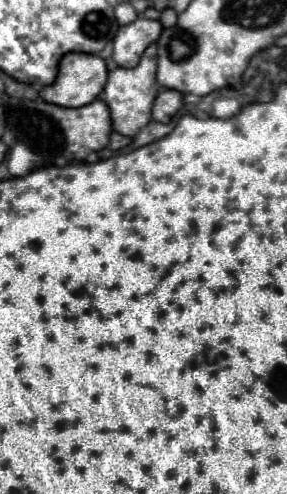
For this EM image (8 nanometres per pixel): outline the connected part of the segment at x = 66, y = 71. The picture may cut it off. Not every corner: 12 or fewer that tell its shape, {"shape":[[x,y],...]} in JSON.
{"shape":[[66,53],[40,97],[84,107],[102,93],[106,63]]}

